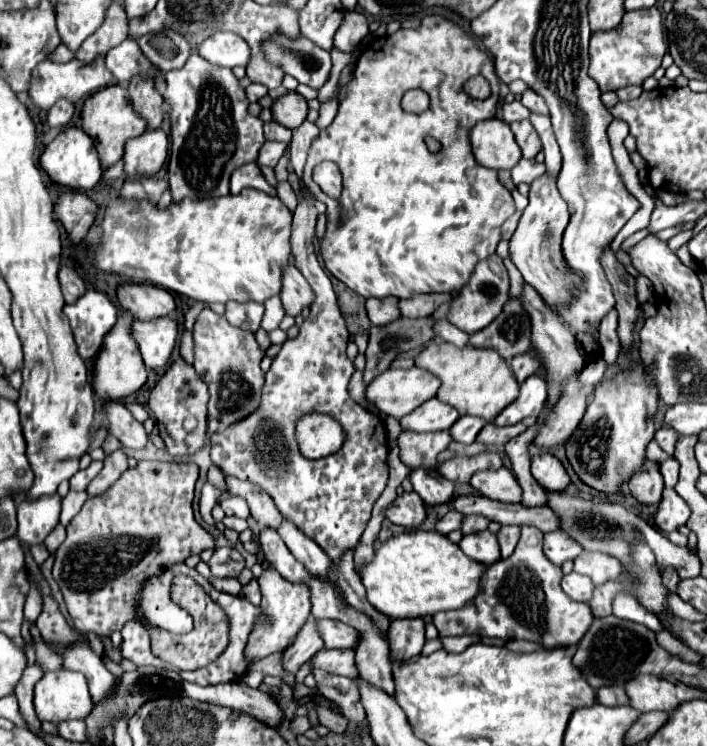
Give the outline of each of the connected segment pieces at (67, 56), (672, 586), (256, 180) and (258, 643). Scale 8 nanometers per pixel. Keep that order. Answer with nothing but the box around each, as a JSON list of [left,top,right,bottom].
[[52,43,76,63],[662,569,680,593],[230,163,276,195],[246,567,310,661]]

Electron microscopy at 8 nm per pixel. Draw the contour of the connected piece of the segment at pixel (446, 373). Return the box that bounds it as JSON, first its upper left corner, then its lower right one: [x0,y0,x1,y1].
[416,343,520,421]

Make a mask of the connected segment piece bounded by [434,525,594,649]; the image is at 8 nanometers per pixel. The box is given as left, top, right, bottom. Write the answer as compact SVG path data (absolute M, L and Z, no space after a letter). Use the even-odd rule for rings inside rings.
M522 527L522 537L516 551L508 559L500 559L486 567L480 581L476 601L470 601L456 611L440 611L434 615L434 625L440 635L480 635L498 639L524 639L542 645L542 649L568 649L578 645L594 617L588 603L572 601L560 589L562 571L552 565L542 553L542 531Z

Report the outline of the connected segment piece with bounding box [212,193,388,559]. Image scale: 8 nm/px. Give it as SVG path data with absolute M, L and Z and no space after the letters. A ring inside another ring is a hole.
M304 193L304 199L294 211L290 243L296 255L296 267L316 295L310 315L302 323L300 333L288 339L274 357L266 373L260 413L252 413L248 421L240 421L240 425L212 435L212 463L232 477L258 481L258 485L272 495L280 513L296 521L330 559L336 559L336 553L340 553L344 545L358 545L370 521L372 507L386 487L388 465L384 467L384 463L388 459L388 431L384 439L384 421L356 403L348 393L350 377L356 371L354 361L346 355L350 333L332 283L314 249L316 217L314 199ZM312 411L334 415L346 431L342 449L316 461L302 457L294 441L296 419Z

